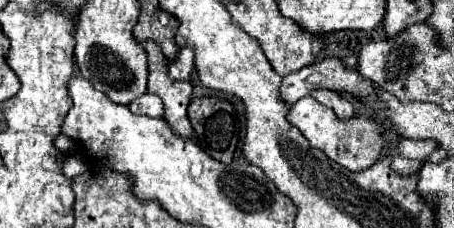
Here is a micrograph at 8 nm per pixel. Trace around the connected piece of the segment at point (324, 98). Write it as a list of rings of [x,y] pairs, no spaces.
[[[319,89],[319,91],[313,91],[311,95],[313,95],[317,101],[321,101],[323,105],[331,107],[331,109],[337,113],[339,119],[351,119],[351,117],[355,115],[351,101],[349,101],[347,97],[343,97],[343,95],[339,95],[339,93],[335,93],[335,91]]]

